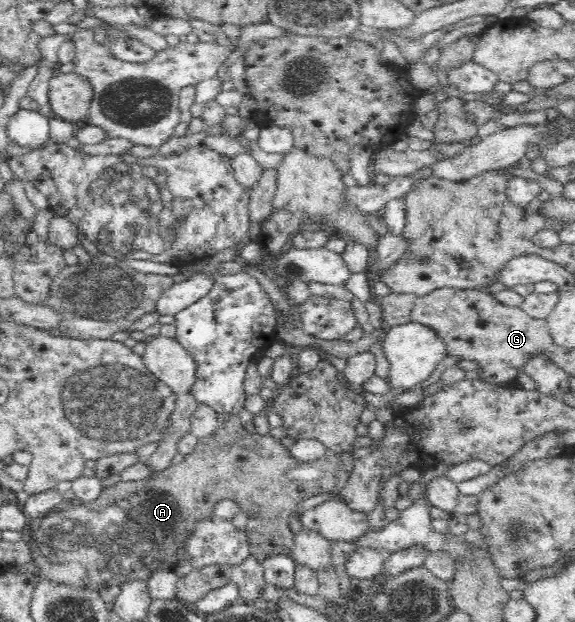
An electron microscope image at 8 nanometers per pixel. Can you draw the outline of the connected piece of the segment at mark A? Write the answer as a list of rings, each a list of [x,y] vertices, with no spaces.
[[[218,413],[216,432],[212,432],[210,436],[204,436],[204,438],[198,439],[196,448],[194,448],[190,454],[184,456],[184,460],[182,460],[180,464],[172,465],[163,473],[154,473],[150,478],[146,478],[146,480],[132,480],[132,482],[123,482],[120,480],[116,486],[102,493],[93,504],[75,500],[75,493],[70,489],[63,494],[64,501],[59,504],[56,509],[50,511],[43,517],[32,519],[22,531],[22,538],[29,544],[29,547],[33,551],[33,564],[40,569],[40,573],[42,573],[39,575],[40,577],[48,578],[48,580],[54,581],[55,583],[80,586],[86,589],[91,588],[96,591],[107,585],[120,585],[128,578],[148,579],[149,576],[156,571],[174,569],[174,567],[183,560],[183,555],[187,554],[185,545],[187,544],[186,542],[188,542],[188,538],[192,536],[192,532],[196,530],[196,526],[198,526],[202,520],[215,517],[216,504],[227,499],[236,503],[242,512],[246,514],[248,521],[244,531],[247,534],[251,556],[263,562],[268,556],[272,556],[272,554],[289,554],[289,556],[291,556],[290,550],[293,548],[293,537],[295,534],[292,533],[288,525],[290,514],[296,510],[300,502],[319,494],[334,493],[337,500],[340,500],[339,493],[342,488],[346,486],[352,468],[354,468],[354,458],[349,452],[329,452],[318,460],[301,462],[299,458],[292,456],[290,450],[288,450],[286,446],[282,446],[281,442],[276,440],[276,438],[272,438],[272,436],[268,434],[262,436],[262,434],[258,434],[258,432],[252,430],[251,427],[244,426],[239,420],[238,415]]]

